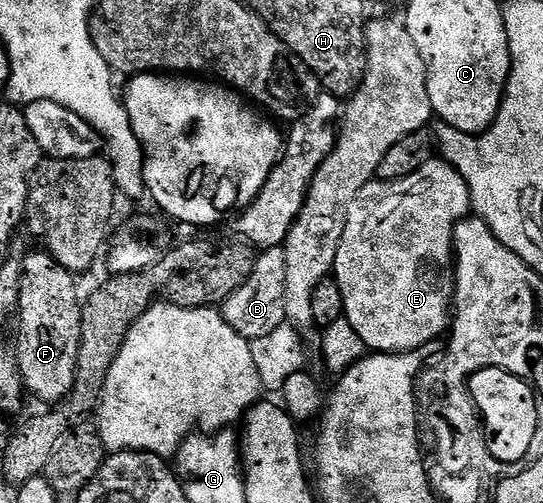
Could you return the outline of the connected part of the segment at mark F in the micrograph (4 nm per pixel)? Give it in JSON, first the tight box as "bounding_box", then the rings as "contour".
{"bounding_box":[17,248,83,404],"contour":[[[39,248],[36,251],[36,254],[28,253],[23,259],[17,309],[17,361],[26,393],[46,404],[58,404],[71,395],[79,367],[83,302],[75,287],[76,275],[61,268],[61,264],[57,264],[57,260],[53,260],[46,250]]]}

